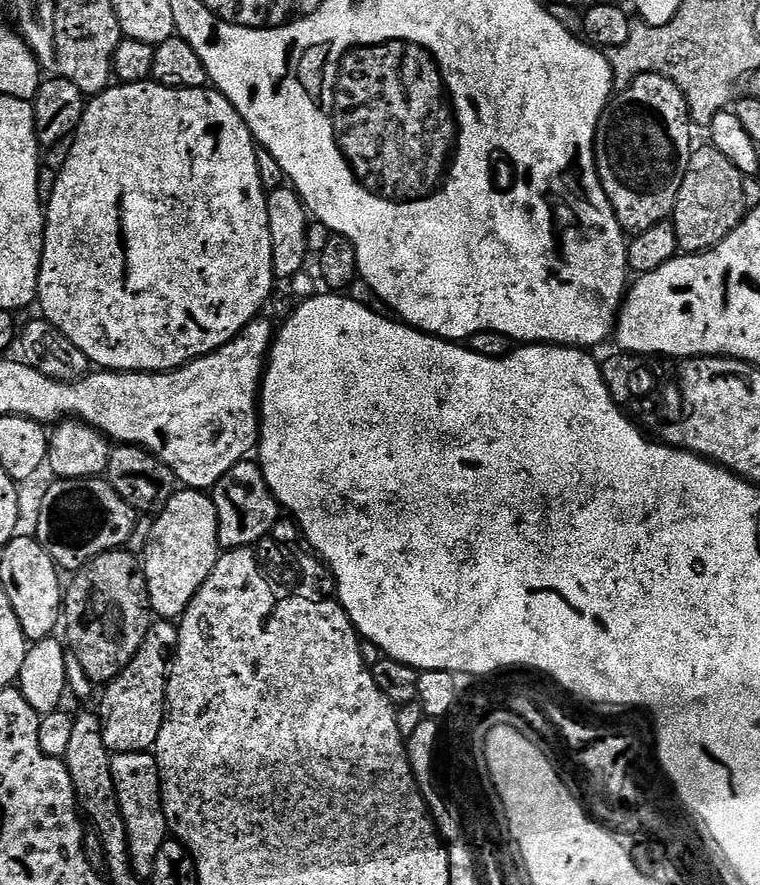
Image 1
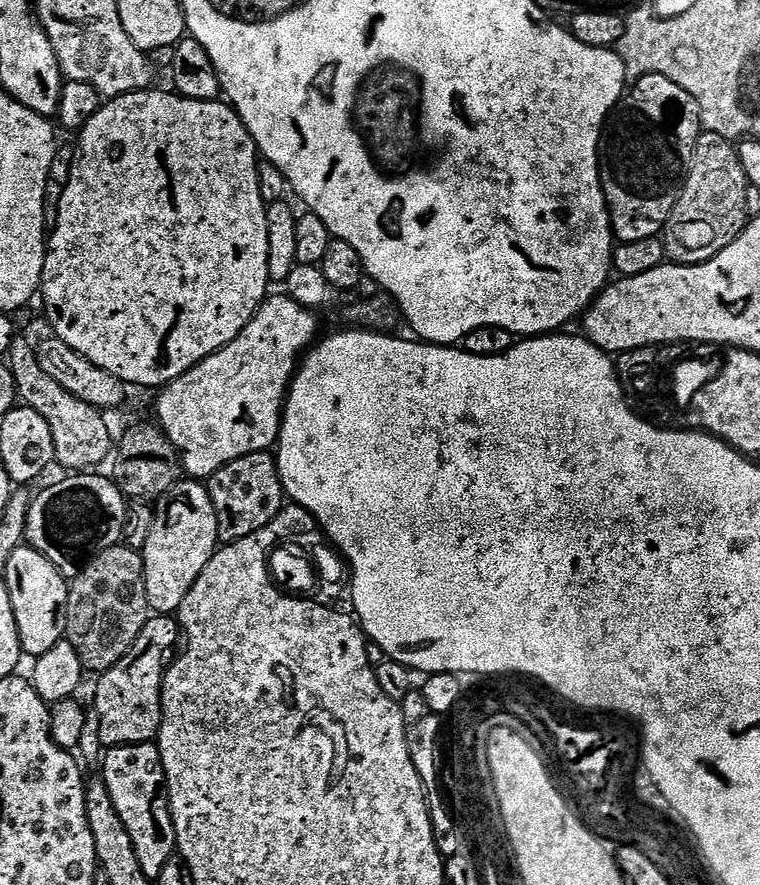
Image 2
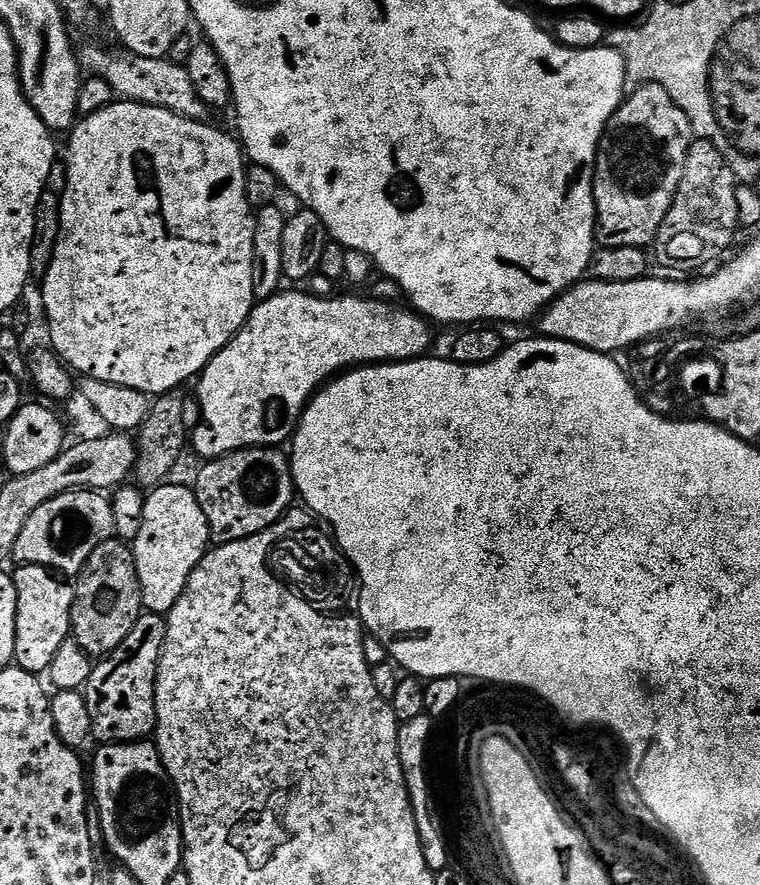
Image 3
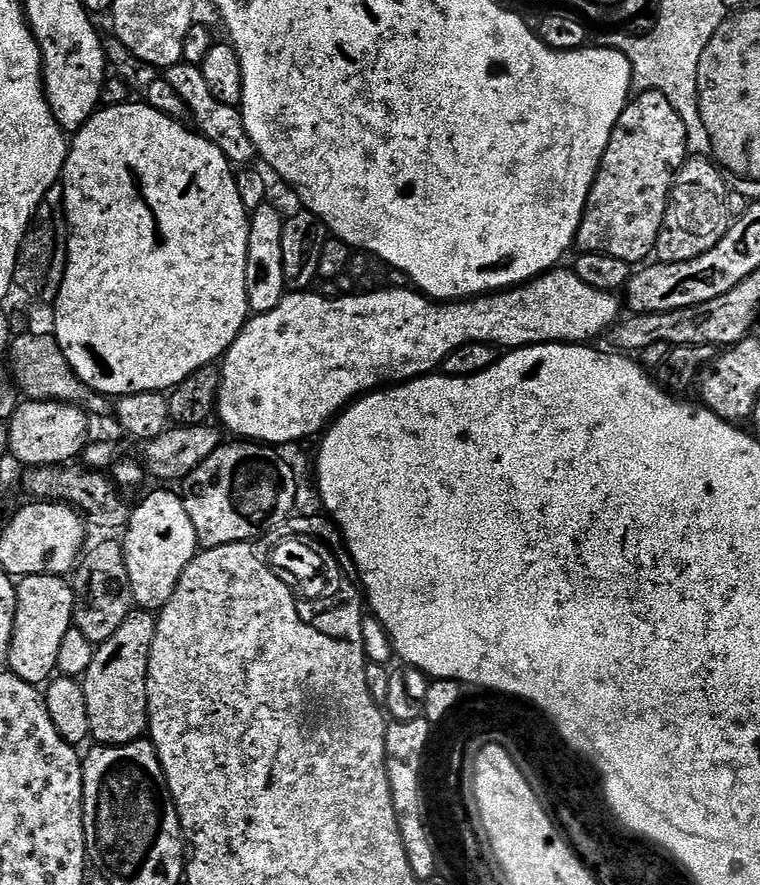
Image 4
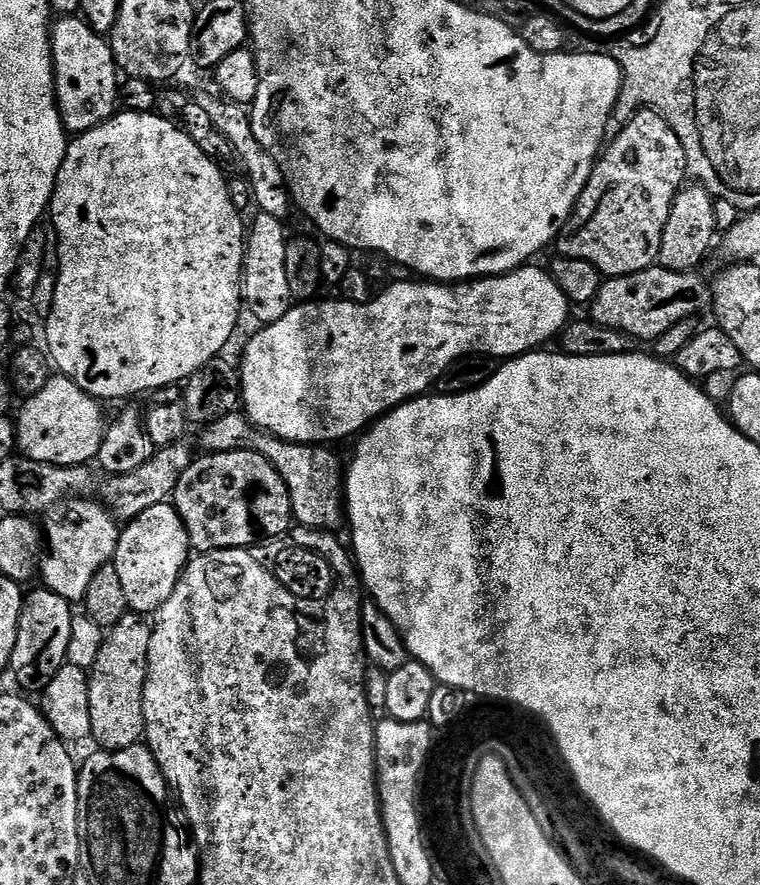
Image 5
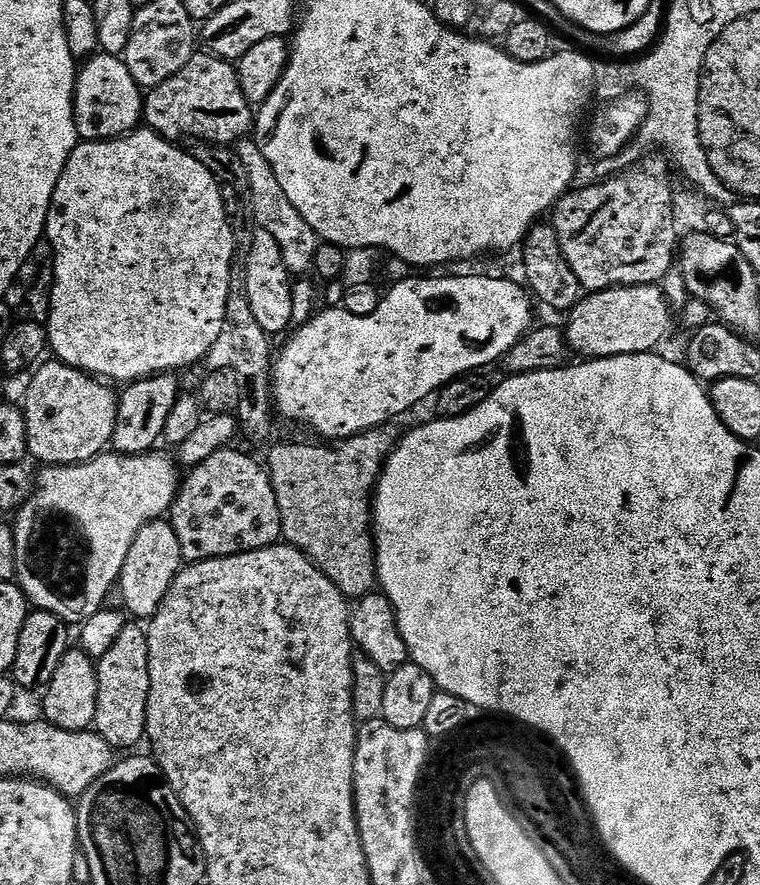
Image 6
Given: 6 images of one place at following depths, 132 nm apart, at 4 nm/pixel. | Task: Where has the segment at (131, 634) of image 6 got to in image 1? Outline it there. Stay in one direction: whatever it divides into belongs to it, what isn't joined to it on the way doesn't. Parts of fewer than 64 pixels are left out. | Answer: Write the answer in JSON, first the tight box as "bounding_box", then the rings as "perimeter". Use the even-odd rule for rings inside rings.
{"bounding_box":[102,619,179,752],"perimeter":[[[157,619],[126,670],[122,670],[122,674],[118,674],[118,678],[111,680],[103,689],[102,723],[109,752],[146,752],[155,749],[166,715],[168,673],[179,641],[179,627],[171,620]]]}

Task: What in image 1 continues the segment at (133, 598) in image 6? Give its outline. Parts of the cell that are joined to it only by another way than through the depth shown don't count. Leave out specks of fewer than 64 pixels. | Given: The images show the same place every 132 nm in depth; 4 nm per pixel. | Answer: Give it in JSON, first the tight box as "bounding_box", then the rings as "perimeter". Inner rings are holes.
{"bounding_box":[142,490,222,621],"perimeter":[[[177,490],[168,499],[166,506],[155,513],[154,517],[153,530],[150,531],[148,544],[142,555],[148,597],[152,603],[153,613],[159,619],[175,621],[183,616],[184,611],[190,606],[194,594],[198,594],[198,590],[206,582],[206,578],[210,578],[210,574],[218,562],[222,551],[220,523],[211,495],[200,490]]]}

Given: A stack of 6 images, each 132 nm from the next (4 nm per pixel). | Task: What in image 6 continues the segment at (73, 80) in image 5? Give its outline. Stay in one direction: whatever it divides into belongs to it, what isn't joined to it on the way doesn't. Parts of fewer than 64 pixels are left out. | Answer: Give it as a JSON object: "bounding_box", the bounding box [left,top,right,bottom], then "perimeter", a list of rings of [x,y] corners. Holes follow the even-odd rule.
{"bounding_box":[76,54,145,141],"perimeter":[[[97,54],[85,61],[76,73],[76,135],[81,141],[116,140],[135,132],[144,118],[145,93],[134,82],[130,70],[119,56]]]}

